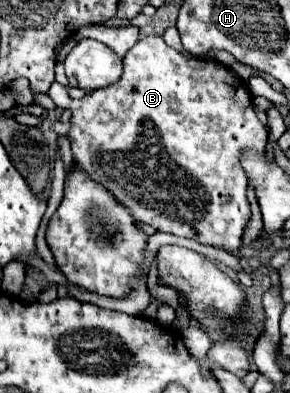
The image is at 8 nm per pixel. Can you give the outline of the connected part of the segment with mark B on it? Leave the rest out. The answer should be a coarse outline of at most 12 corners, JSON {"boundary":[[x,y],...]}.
{"boundary":[[159,35],[71,99],[75,165],[155,231],[237,251],[249,87]]}

